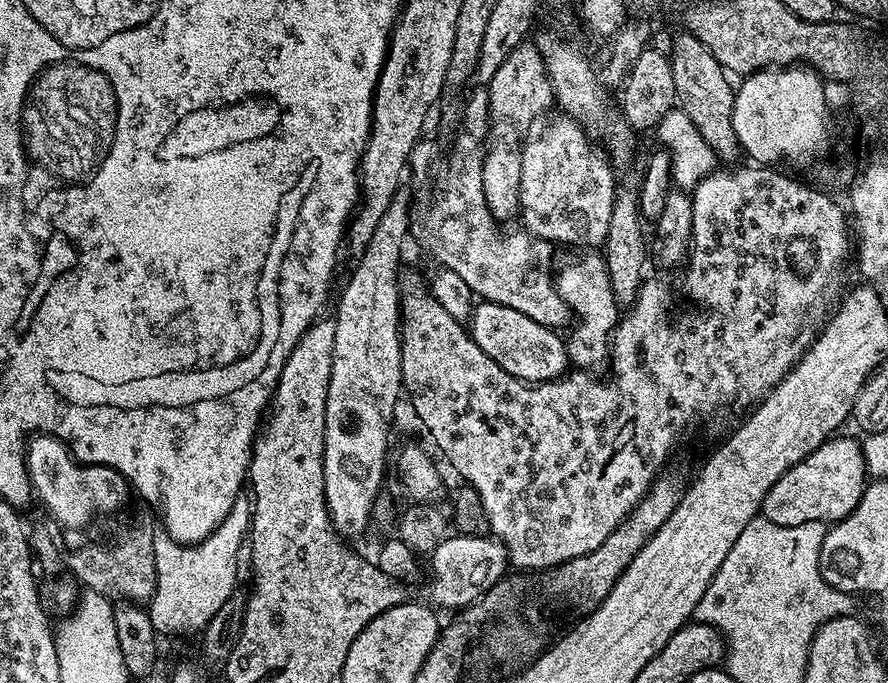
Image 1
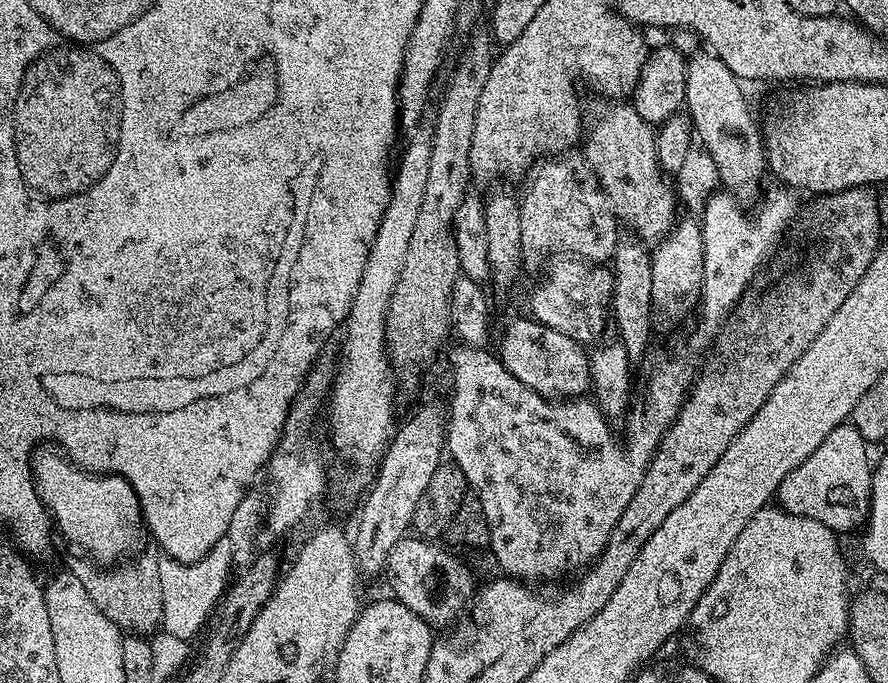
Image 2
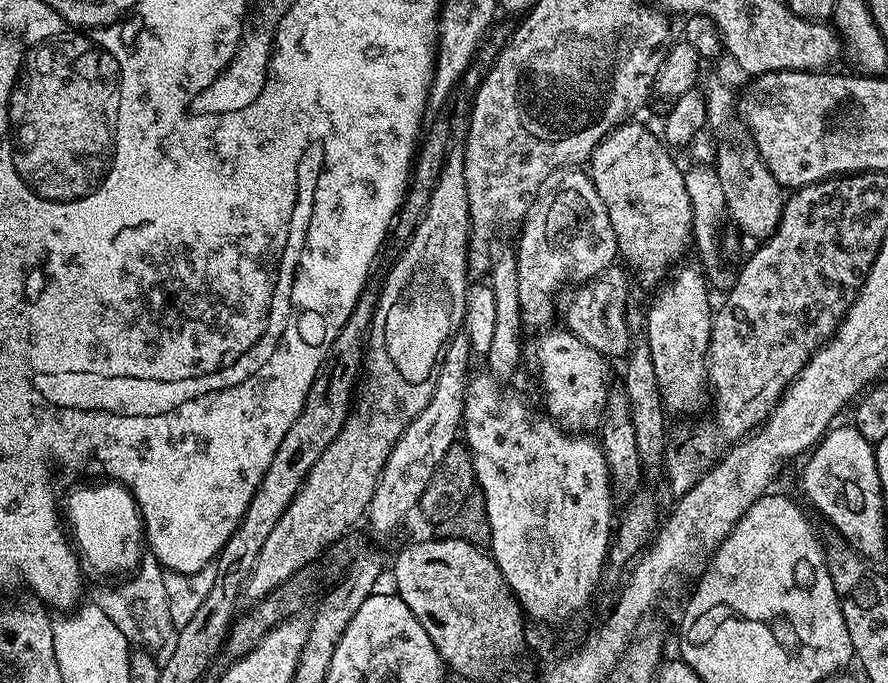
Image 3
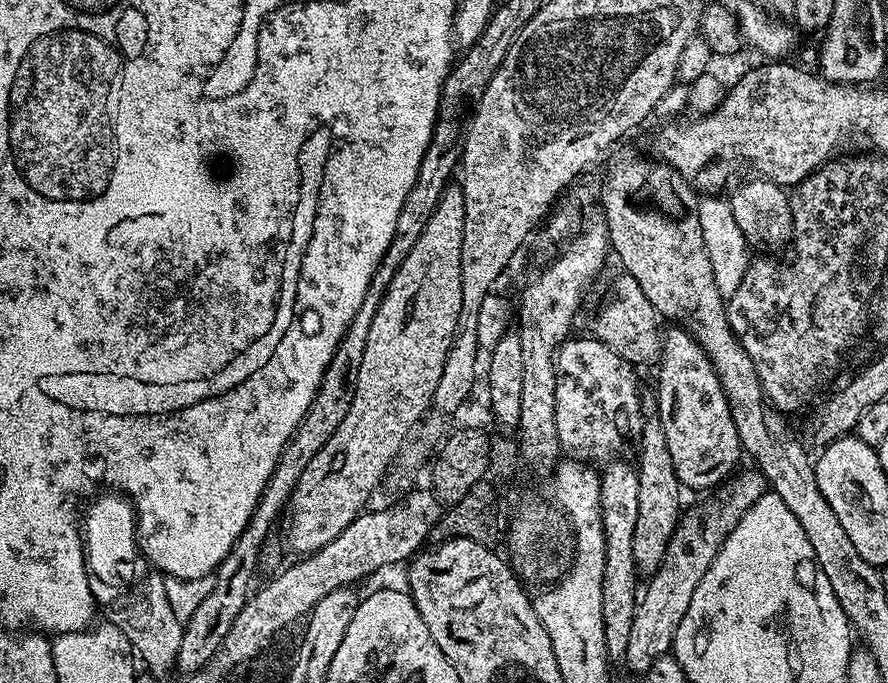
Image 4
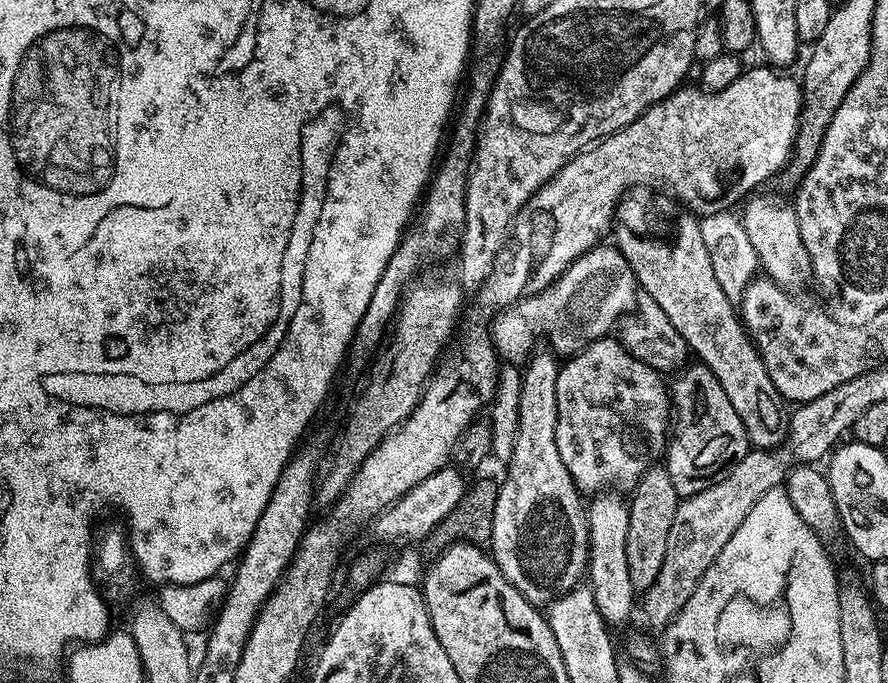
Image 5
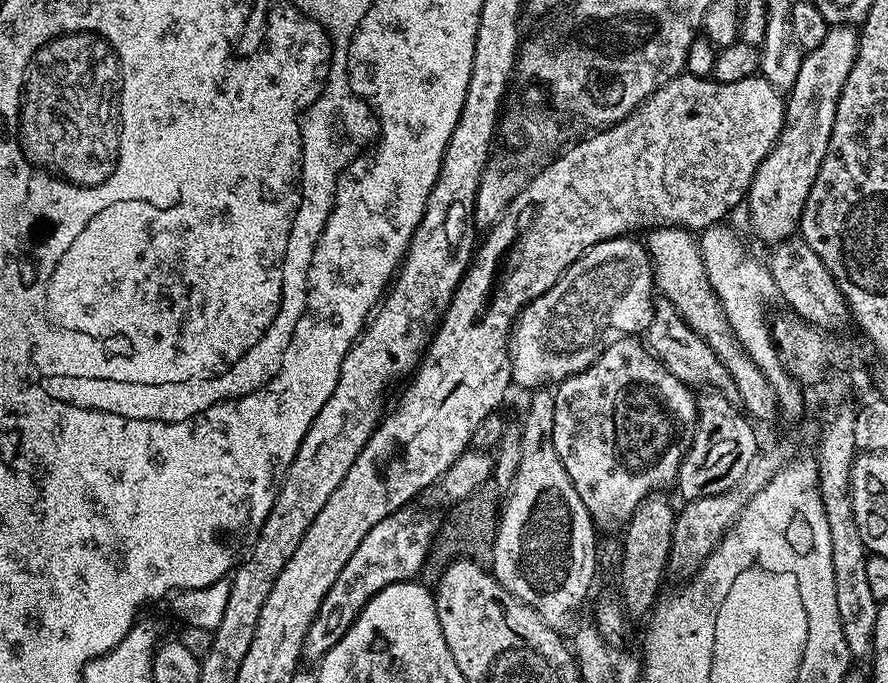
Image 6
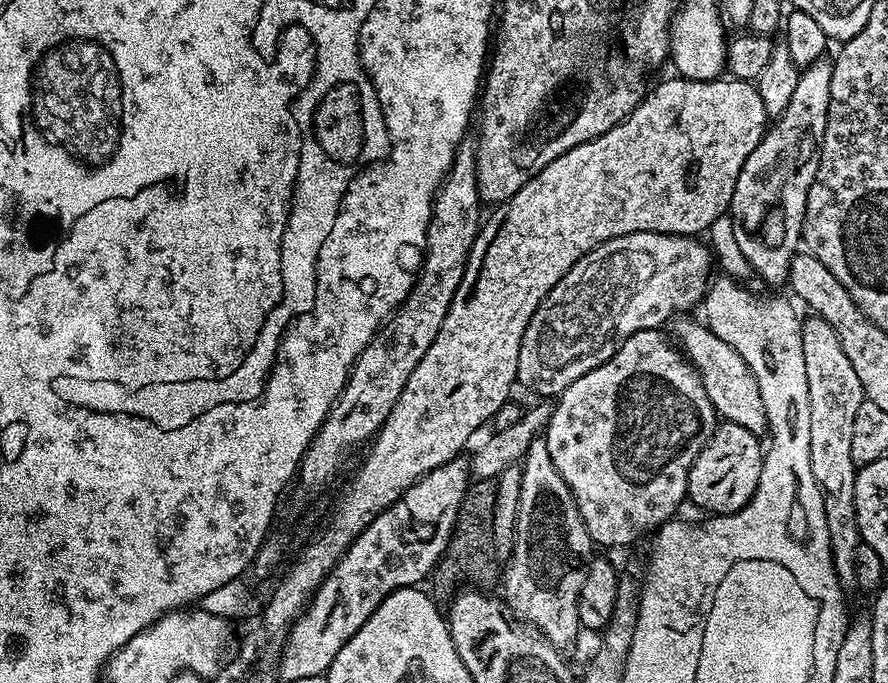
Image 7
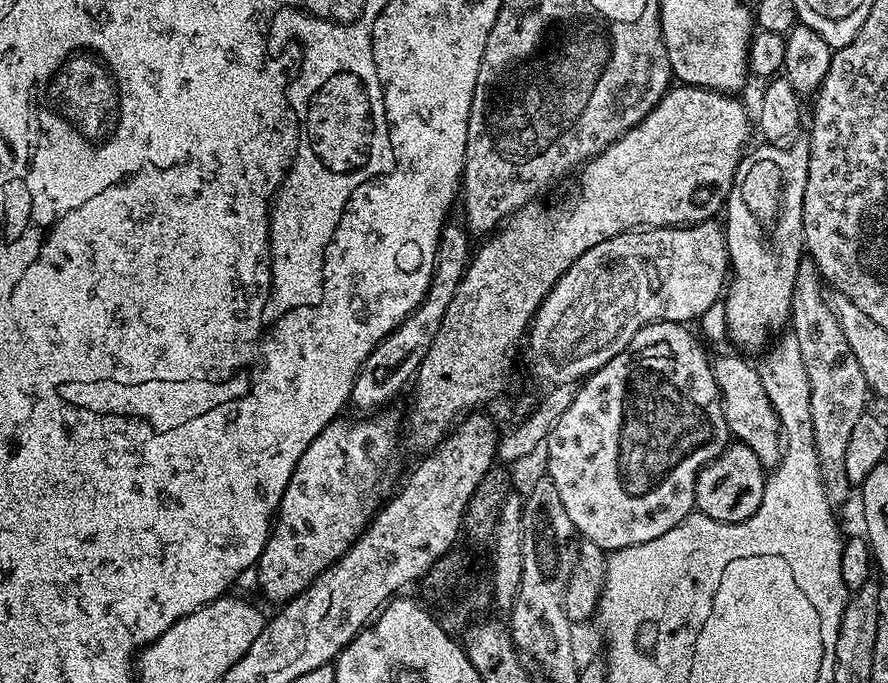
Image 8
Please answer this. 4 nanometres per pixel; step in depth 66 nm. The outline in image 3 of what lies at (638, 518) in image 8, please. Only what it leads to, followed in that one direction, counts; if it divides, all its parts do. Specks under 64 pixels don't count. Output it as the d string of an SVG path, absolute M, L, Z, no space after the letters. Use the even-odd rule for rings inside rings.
M541 331L536 340L536 372L540 375L547 415L565 430L592 430L588 428L601 423L608 402L609 361L572 332L552 331Z

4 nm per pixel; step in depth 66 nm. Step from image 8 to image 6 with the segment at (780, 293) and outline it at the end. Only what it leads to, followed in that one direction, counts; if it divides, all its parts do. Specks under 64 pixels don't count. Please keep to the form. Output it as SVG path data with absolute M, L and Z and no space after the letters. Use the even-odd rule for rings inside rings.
M832 26L829 27L826 38L822 38L822 42L817 48L807 49L803 53L798 78L794 80L792 88L786 92L784 125L778 134L776 145L768 151L748 187L746 197L748 220L752 223L752 232L758 239L779 242L789 239L797 231L804 203L814 186L814 178L826 158L830 134L834 130L834 114L838 106L838 98L842 94L842 86L854 66L856 47L859 41L860 38L855 27Z

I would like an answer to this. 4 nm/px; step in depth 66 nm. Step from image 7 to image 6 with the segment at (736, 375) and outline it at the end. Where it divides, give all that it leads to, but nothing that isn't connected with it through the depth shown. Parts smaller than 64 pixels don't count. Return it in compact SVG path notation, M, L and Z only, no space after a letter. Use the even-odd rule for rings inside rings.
M660 302L655 305L652 321L646 333L646 347L660 363L665 364L670 374L683 384L697 386L704 383L712 390L728 390L732 388L732 380L728 376L726 366L710 350L710 346L702 337L676 313L673 304Z

